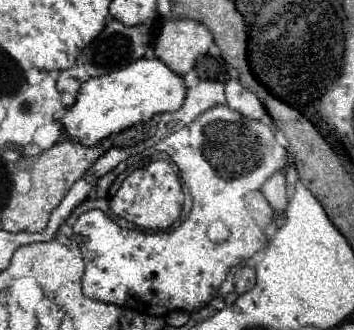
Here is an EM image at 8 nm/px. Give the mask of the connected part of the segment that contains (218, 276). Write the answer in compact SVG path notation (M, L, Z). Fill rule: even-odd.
M225 104L213 106L207 112L199 114L189 126L165 136L155 148L167 152L177 164L179 174L193 198L191 212L179 228L171 231L121 228L101 210L89 210L81 214L73 226L73 232L79 242L79 248L83 250L85 260L83 292L93 300L129 308L131 304L135 304L135 300L141 300L141 304L157 308L159 314L169 314L173 310L193 312L209 303L215 290L223 284L231 266L238 266L241 262L249 260L253 254L263 252L267 248L269 240L263 228L255 222L248 197L255 190L261 192L265 180L285 166L287 150L275 140L273 130L269 126L261 124L259 120L245 118Z

